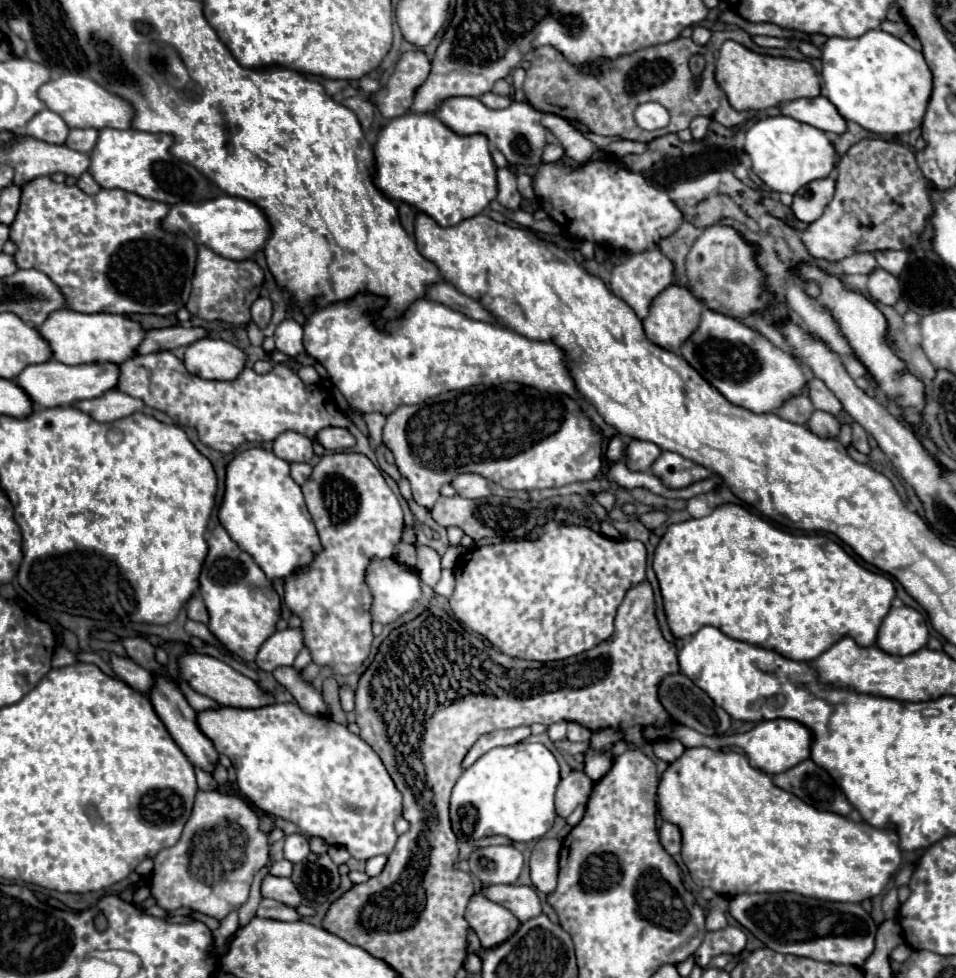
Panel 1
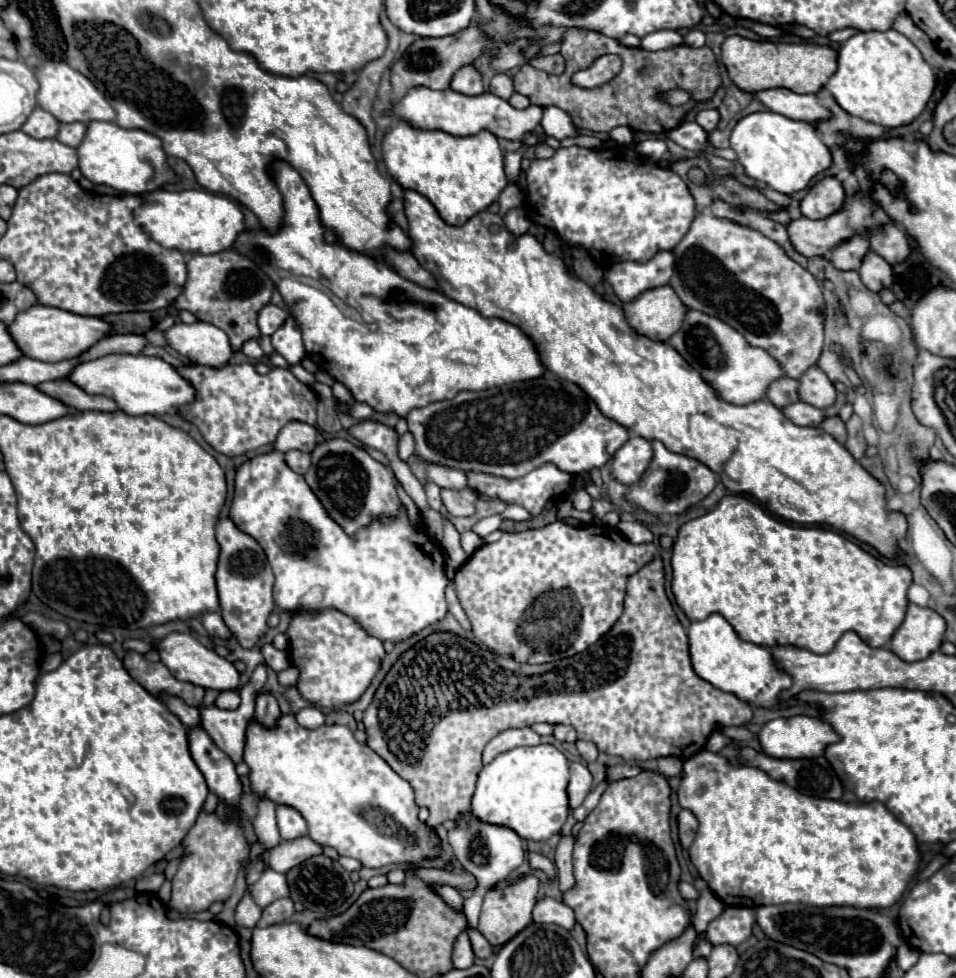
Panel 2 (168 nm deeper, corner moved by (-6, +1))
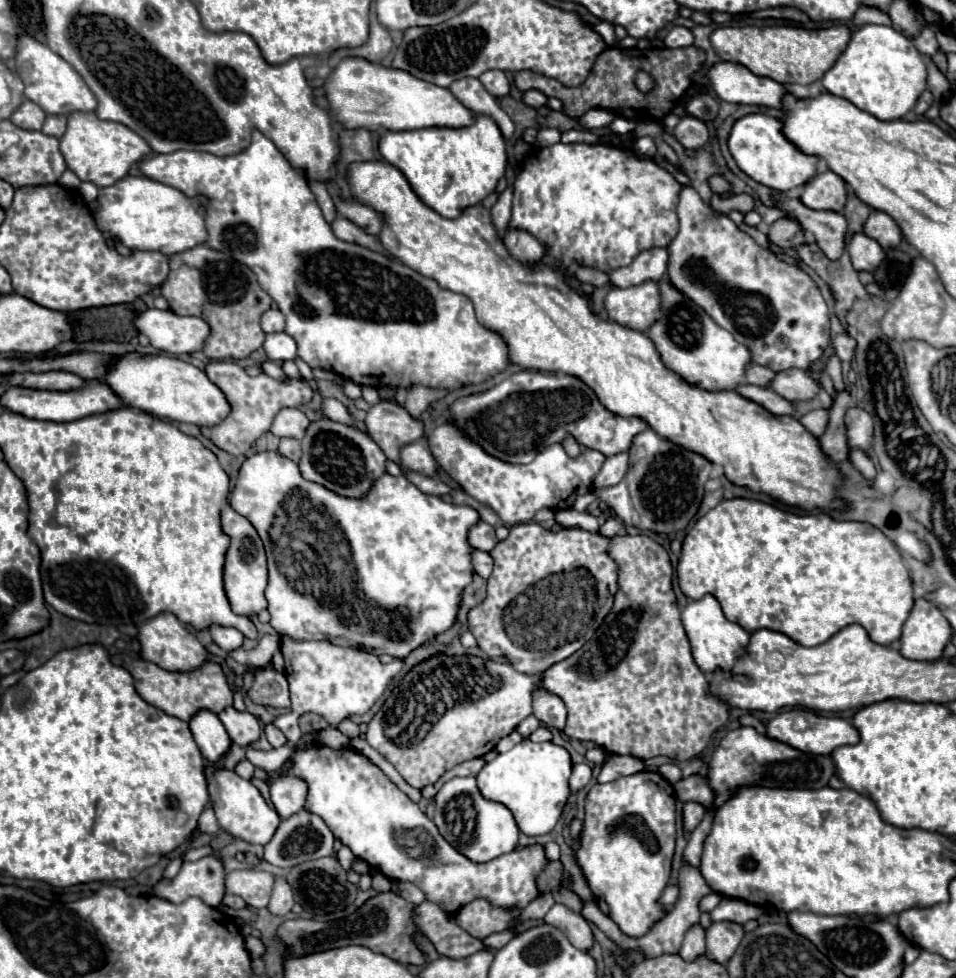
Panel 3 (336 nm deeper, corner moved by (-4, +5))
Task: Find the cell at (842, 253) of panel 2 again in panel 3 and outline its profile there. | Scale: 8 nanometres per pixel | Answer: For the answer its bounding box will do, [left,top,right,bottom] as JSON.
[774,193,848,261]

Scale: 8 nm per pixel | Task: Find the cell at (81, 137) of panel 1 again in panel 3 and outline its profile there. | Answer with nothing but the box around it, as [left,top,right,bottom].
[42,115,68,139]

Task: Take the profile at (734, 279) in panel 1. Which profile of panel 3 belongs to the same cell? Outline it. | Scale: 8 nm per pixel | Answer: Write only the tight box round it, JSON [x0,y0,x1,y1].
[668,187,830,371]

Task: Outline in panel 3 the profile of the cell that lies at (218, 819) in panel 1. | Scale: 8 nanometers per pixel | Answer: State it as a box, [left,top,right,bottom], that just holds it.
[152,857,226,907]

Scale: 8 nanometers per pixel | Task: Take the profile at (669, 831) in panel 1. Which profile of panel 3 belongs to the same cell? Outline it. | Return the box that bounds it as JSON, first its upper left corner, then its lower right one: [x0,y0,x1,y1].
[684,803,706,831]

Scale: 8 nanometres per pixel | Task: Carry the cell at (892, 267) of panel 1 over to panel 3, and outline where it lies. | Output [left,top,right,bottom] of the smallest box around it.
[864,211,902,249]

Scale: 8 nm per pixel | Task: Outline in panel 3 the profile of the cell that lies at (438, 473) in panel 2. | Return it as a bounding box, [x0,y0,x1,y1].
[400,441,438,477]

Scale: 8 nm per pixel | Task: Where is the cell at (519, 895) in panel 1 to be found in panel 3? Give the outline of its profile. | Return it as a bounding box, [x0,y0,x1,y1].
[544,903,592,951]

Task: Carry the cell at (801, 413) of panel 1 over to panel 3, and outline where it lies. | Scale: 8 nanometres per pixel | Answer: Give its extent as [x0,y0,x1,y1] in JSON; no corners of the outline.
[746,363,776,387]

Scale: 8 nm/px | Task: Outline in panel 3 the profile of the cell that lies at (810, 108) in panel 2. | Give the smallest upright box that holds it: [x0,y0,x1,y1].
[708,63,786,109]

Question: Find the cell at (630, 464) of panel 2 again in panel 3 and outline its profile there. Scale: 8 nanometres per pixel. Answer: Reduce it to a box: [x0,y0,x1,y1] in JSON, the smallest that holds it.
[594,451,628,489]

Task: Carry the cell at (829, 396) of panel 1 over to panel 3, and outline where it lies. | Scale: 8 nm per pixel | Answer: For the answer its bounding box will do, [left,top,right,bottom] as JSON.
[770,369,820,401]

